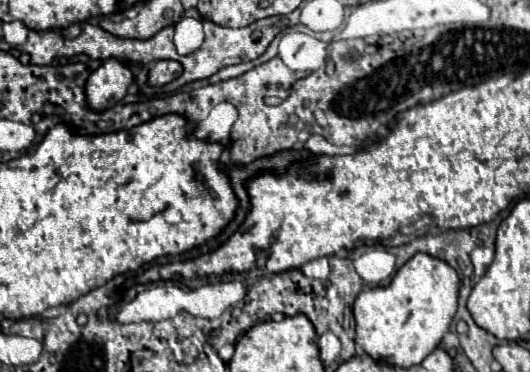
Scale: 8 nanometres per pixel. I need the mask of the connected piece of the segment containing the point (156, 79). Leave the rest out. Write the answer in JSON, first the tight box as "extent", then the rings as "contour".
{"extent":[149,61,181,87],"contour":[[[157,61],[149,67],[149,85],[159,87],[165,83],[171,83],[181,75],[181,65],[177,61]]]}

